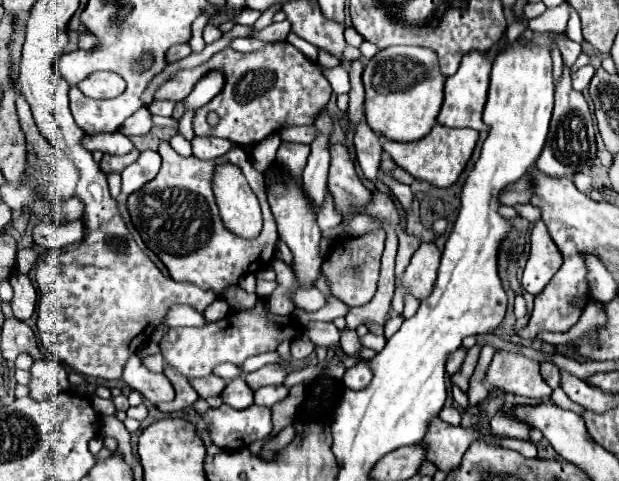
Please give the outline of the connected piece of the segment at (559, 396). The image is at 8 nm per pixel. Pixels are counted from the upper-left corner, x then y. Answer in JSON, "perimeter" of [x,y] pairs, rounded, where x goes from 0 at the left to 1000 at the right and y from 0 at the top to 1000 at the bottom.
{"perimeter":[[[906,805],[893,811],[890,830],[895,830],[895,838],[901,838],[905,846],[914,846],[914,850],[921,850],[921,854],[927,854],[927,859],[940,863],[940,846],[937,846],[937,842],[931,842],[931,838],[924,838]]]}

